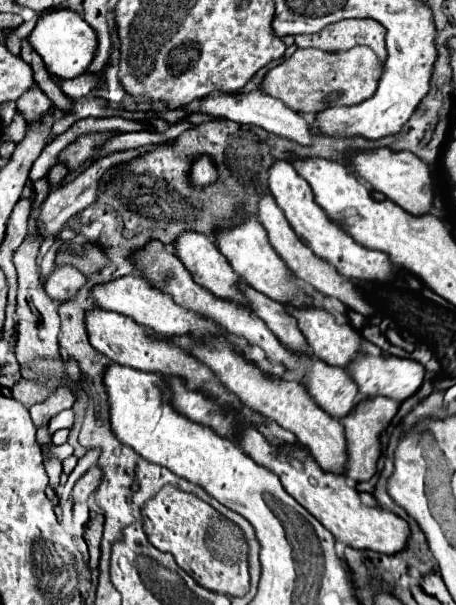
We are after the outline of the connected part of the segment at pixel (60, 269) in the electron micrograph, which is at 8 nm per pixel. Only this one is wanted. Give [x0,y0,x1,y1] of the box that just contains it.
[43,265,83,303]

